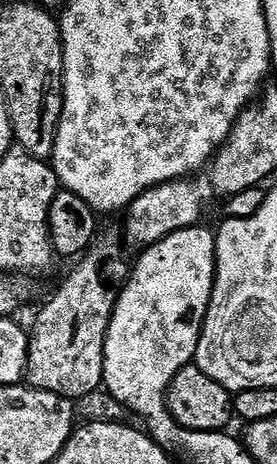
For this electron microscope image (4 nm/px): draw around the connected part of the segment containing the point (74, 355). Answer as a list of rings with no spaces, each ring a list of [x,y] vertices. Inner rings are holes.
[[[102,241],[95,246],[94,251],[83,254],[75,262],[76,270],[61,283],[60,290],[45,303],[44,310],[36,317],[36,326],[30,329],[26,381],[31,388],[69,399],[85,397],[101,388],[104,380],[106,335],[116,310],[116,300],[130,276],[129,262],[126,263],[119,257],[121,246],[119,244],[116,246],[112,241]]]

